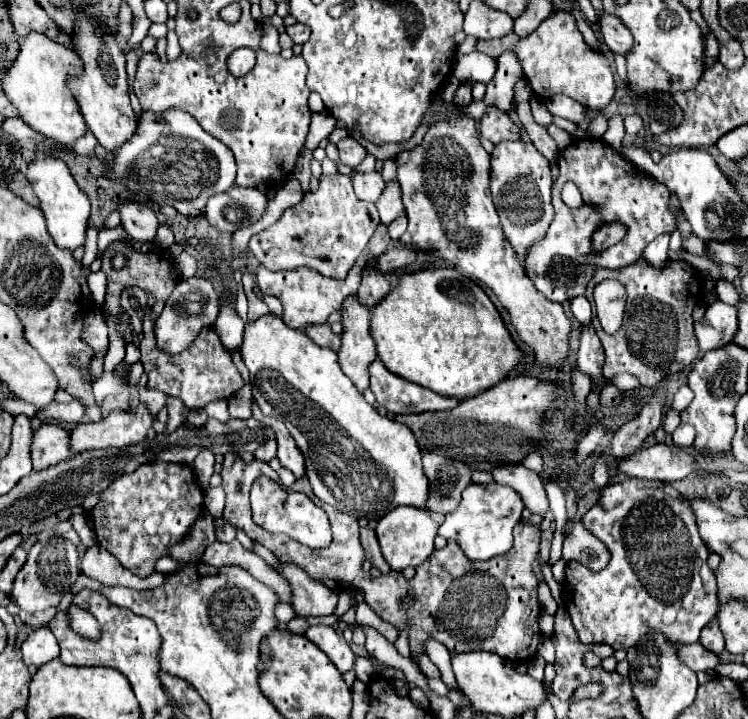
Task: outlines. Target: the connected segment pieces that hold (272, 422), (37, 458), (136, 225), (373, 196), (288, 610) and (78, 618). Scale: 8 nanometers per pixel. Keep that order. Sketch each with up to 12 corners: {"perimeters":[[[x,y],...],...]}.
{"perimeters":[[[253,404],[253,418],[277,434],[277,458],[297,480],[305,476],[305,458],[285,424],[263,416]],[[43,424],[31,444],[33,470],[69,458],[69,434]],[[121,202],[125,232],[141,246],[155,242],[159,222],[147,206]],[[379,172],[353,174],[359,200],[377,202],[385,182]],[[279,602],[275,616],[279,624],[287,624],[295,618],[289,604]],[[69,608],[69,628],[99,640],[101,628],[87,610]]]}

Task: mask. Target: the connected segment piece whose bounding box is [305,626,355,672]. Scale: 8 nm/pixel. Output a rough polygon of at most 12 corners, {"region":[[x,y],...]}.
{"region":[[311,626],[305,636],[339,672],[353,668],[355,654],[333,626]]}

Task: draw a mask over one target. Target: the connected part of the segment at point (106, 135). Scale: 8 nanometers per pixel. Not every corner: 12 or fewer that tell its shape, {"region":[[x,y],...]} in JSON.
{"region":[[85,14],[69,88],[89,130],[117,152],[137,130],[125,54]]}

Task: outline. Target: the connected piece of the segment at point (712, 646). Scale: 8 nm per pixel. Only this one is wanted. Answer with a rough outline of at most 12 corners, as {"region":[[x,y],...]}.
{"region":[[717,620],[701,630],[699,640],[707,650],[721,654],[725,650]]}

